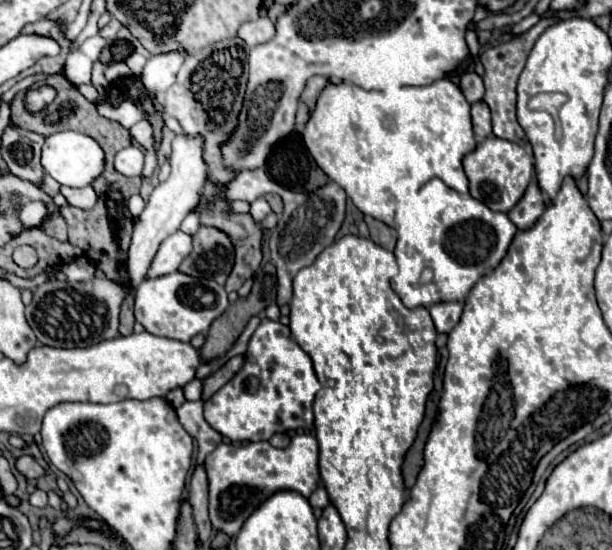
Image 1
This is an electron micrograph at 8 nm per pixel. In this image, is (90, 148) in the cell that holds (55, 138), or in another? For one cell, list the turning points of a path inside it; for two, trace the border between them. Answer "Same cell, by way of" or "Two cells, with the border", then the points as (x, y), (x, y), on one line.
Same cell, by way of (73, 153)

